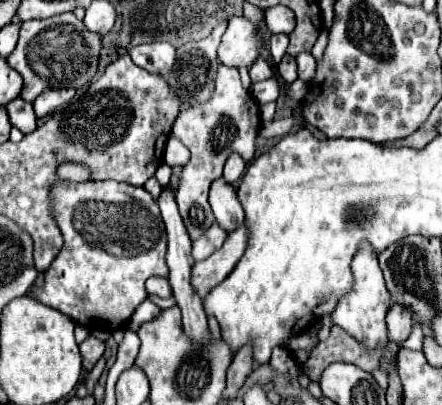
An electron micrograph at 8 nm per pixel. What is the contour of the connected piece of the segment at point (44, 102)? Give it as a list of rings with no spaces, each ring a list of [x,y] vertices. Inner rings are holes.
[[[67,87],[67,89],[47,89],[43,91],[35,101],[33,101],[33,107],[35,107],[35,113],[41,117],[53,113],[55,109],[65,108],[59,107],[63,103],[67,103],[71,97],[75,95],[75,89],[73,87]]]

